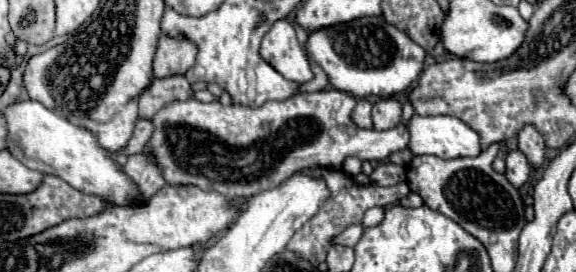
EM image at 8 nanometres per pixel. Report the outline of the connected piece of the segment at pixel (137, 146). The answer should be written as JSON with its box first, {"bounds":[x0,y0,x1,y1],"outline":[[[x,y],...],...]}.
{"bounds":[121,119,153,155],"outline":[[[139,119],[137,125],[135,125],[135,135],[133,135],[129,147],[125,151],[121,151],[121,153],[123,155],[133,155],[133,153],[141,151],[145,147],[145,143],[149,141],[151,133],[153,133],[153,123],[149,119]]]}

